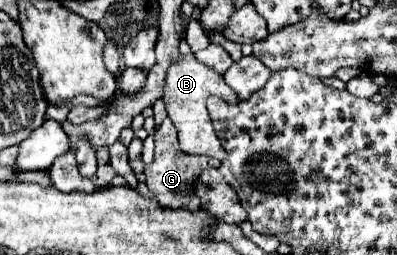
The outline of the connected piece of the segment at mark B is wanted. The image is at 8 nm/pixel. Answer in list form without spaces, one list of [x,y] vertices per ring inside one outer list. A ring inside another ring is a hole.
[[[190,53],[186,57],[178,57],[172,59],[172,65],[166,73],[166,85],[164,85],[164,107],[168,117],[172,119],[174,127],[178,129],[178,141],[180,141],[180,149],[186,153],[196,153],[196,155],[208,155],[214,159],[224,161],[226,159],[226,151],[220,145],[220,139],[216,135],[216,129],[212,125],[212,119],[206,111],[206,99],[210,95],[218,95],[222,99],[226,99],[228,103],[236,103],[238,97],[234,95],[234,91],[224,83],[222,75],[218,75],[212,67],[206,67],[204,63],[198,63],[196,57]]]

